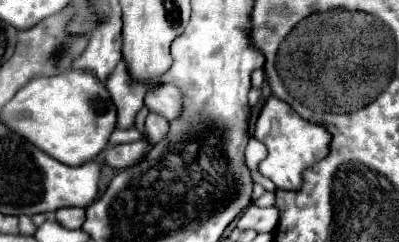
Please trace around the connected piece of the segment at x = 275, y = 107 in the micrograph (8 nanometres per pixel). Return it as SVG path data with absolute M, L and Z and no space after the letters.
M276 96L268 98L268 102L264 104L256 122L254 136L260 142L264 142L268 148L268 156L260 162L258 170L266 178L270 178L278 190L300 190L302 172L312 164L320 162L324 156L328 156L330 140L332 140L330 132L324 126L316 126L304 120L298 112L290 108L290 104L286 104L284 100L278 100Z

